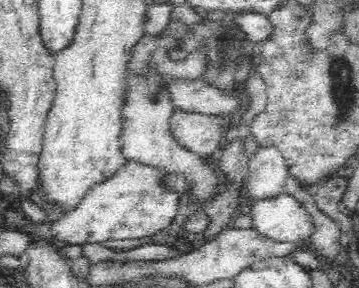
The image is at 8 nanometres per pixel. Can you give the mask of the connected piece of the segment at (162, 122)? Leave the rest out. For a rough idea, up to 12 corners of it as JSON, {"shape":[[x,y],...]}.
{"shape":[[170,20],[130,50],[122,157],[190,178],[211,202],[219,177],[170,133],[173,80],[205,80],[207,43],[173,59],[189,25]]}

